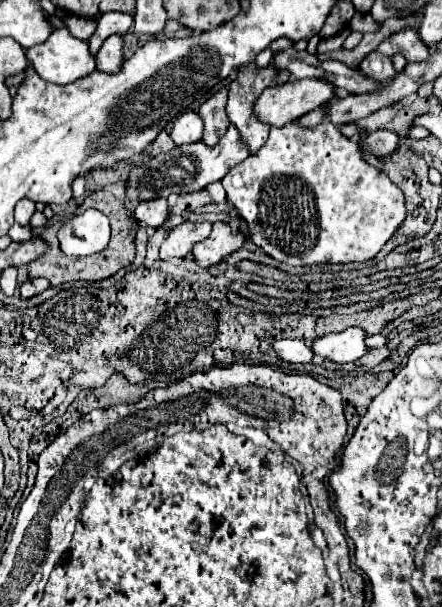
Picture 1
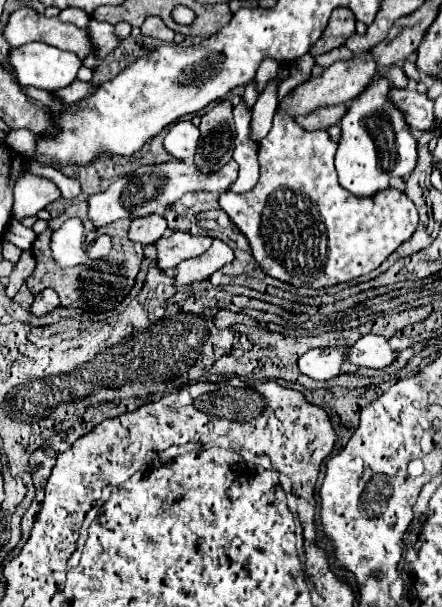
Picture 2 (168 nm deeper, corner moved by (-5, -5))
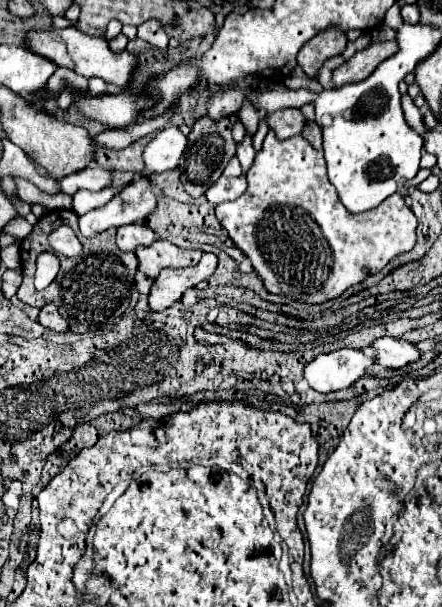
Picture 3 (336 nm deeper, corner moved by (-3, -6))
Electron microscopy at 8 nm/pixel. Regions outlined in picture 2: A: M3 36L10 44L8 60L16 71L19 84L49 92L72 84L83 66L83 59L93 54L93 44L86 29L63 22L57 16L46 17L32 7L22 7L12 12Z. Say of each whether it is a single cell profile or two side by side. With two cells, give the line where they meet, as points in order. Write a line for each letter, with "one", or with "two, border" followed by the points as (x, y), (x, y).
A: two, border (11, 48), (39, 40), (62, 49), (72, 50), (82, 59)

